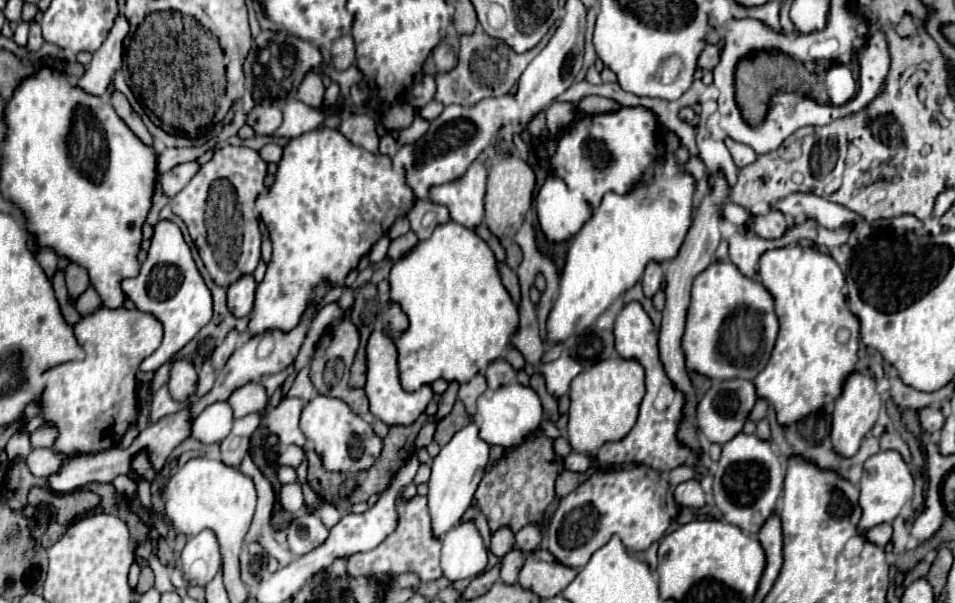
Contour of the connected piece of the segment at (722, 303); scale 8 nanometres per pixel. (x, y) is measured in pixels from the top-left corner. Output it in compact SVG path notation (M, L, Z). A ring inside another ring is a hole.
M721 261L709 265L703 273L695 277L693 289L691 289L691 305L687 309L687 325L683 335L683 353L687 361L687 369L697 371L709 379L753 379L769 359L769 353L775 345L779 333L779 321L773 311L773 299L769 291L759 285L755 279L747 279L741 275L741 271L731 261ZM739 307L753 307L763 317L763 331L765 331L765 353L757 367L737 367L731 365L721 353L719 353L719 341L721 331L725 327L725 321L737 313Z

